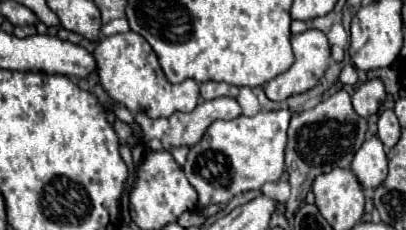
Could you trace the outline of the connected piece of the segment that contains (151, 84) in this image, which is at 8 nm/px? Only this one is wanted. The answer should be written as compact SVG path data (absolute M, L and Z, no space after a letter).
M137 32L107 36L97 42L93 56L97 60L97 74L101 78L107 94L127 106L129 112L155 112L157 116L171 116L173 112L191 112L199 104L199 84L195 80L185 80L181 84L171 84L157 62L157 56L149 42Z

